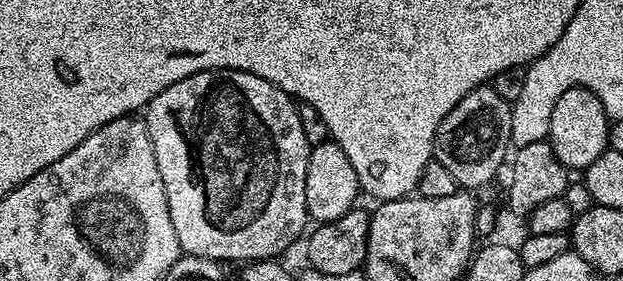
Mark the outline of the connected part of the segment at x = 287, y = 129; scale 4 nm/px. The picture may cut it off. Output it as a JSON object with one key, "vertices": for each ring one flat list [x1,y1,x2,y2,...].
{"vertices":[[203,70,197,74,186,76,186,80,178,80,170,84,146,107,148,135,154,148,154,160,158,160,158,172,162,172,162,184,166,188,166,200,170,208,170,224,174,224,174,232,178,236,178,244,185,255,193,258,213,258,215,262,229,264,240,262,247,264,261,260,276,260,283,250,288,250,305,233,304,225,310,219,306,208,306,164,310,149,306,140,306,132,302,132,302,120,297,103,282,88,278,88,270,80,262,80,262,76,254,76,241,70]]}

